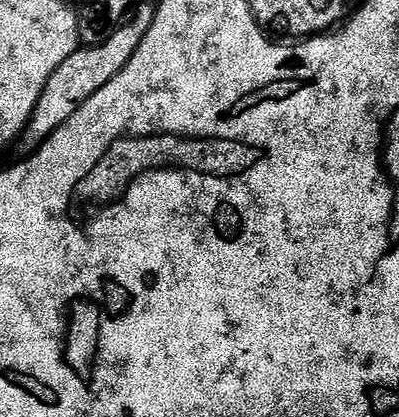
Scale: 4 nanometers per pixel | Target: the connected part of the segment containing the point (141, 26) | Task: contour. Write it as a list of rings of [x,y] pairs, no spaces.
[[[150,16],[139,17],[132,25],[130,23],[120,25],[114,35],[105,39],[105,43],[80,47],[73,55],[69,55],[69,59],[65,59],[65,63],[61,63],[61,67],[53,71],[33,111],[31,122],[23,131],[21,145],[24,145],[27,151],[34,151],[40,145],[44,145],[53,135],[53,131],[57,131],[57,127],[64,125],[90,97],[97,95],[97,91],[101,91],[105,83],[112,81],[127,66],[129,59],[133,59],[133,51],[141,47],[141,39],[145,39],[150,26]]]

